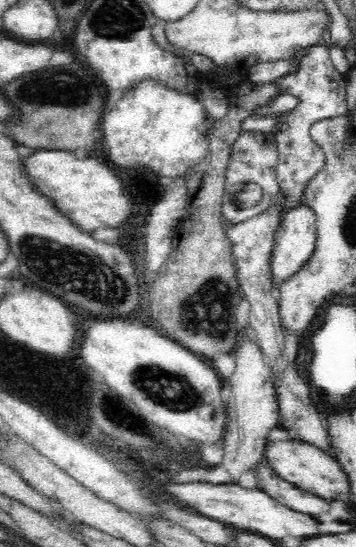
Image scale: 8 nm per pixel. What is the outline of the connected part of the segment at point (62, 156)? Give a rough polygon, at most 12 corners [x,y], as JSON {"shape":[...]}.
{"shape":[[35,149],[32,184],[85,232],[133,216],[107,162]]}

